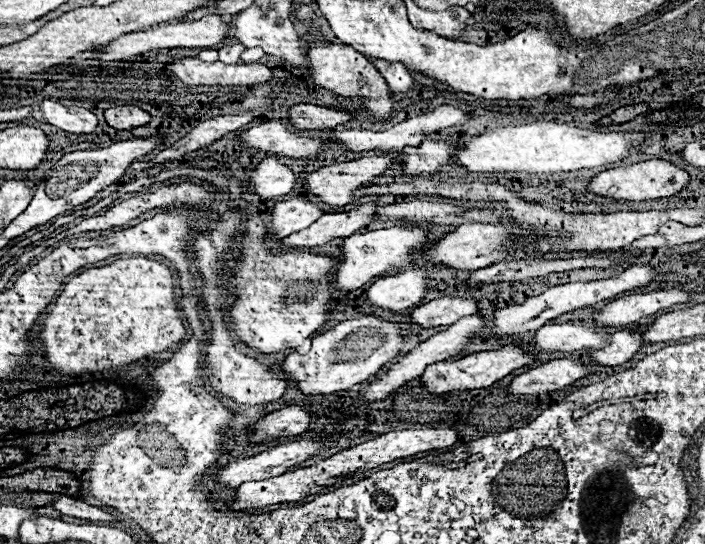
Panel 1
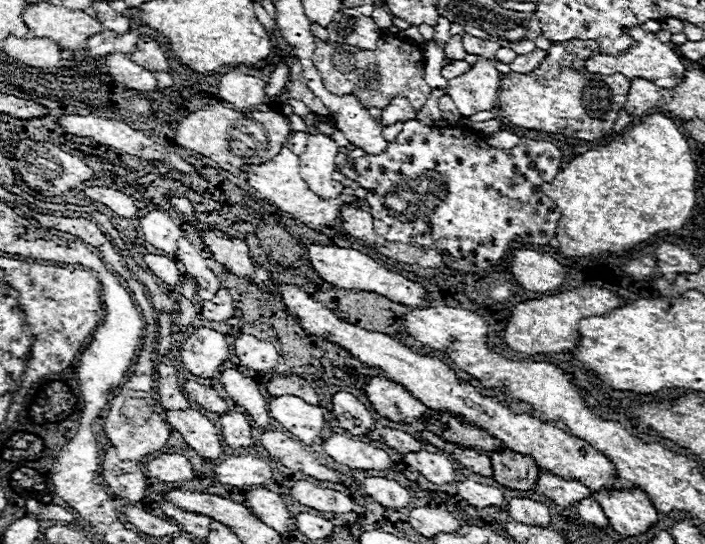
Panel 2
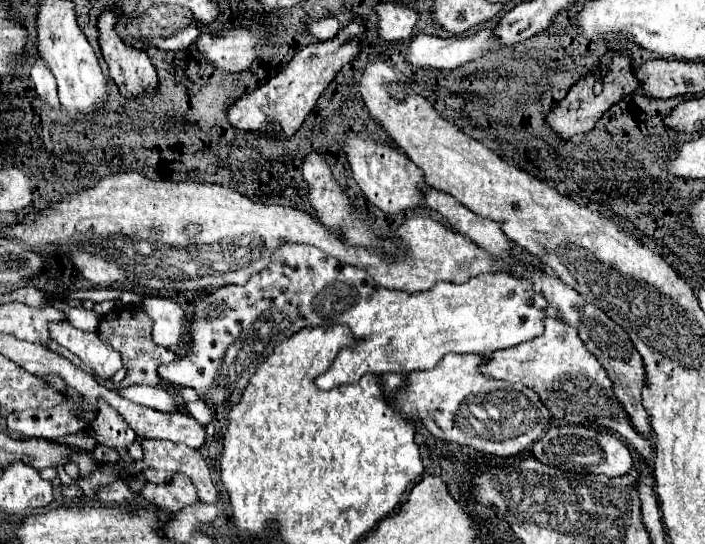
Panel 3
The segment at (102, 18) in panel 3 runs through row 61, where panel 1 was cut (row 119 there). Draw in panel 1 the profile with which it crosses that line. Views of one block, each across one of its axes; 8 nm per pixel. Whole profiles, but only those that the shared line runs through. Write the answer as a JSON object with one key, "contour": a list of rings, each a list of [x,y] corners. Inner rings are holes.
{"contour":[[[114,106],[104,110],[104,118],[108,126],[116,130],[132,130],[136,126],[144,126],[150,122],[150,114],[138,106]]]}

